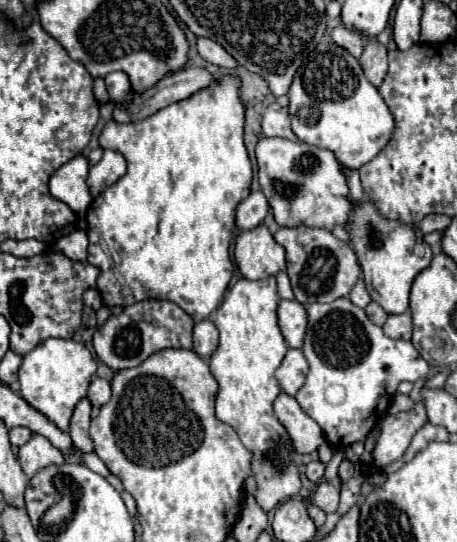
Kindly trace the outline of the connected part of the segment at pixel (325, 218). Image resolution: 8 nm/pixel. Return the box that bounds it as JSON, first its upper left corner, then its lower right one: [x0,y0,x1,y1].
[256,138,352,230]

